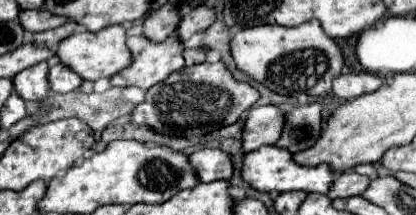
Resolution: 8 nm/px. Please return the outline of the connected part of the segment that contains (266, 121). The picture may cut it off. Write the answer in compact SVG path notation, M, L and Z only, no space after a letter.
M275 105L253 107L243 129L243 151L249 153L261 145L273 145L285 127L285 113Z

